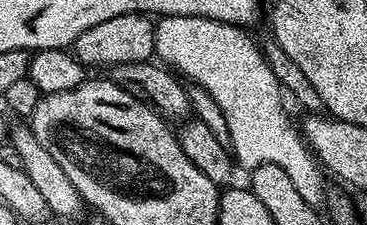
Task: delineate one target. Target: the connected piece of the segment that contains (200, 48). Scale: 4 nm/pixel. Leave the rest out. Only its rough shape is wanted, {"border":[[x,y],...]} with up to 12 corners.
{"border":[[163,16],[154,50],[216,102],[239,169],[280,166],[321,209],[324,169],[245,27]]}

